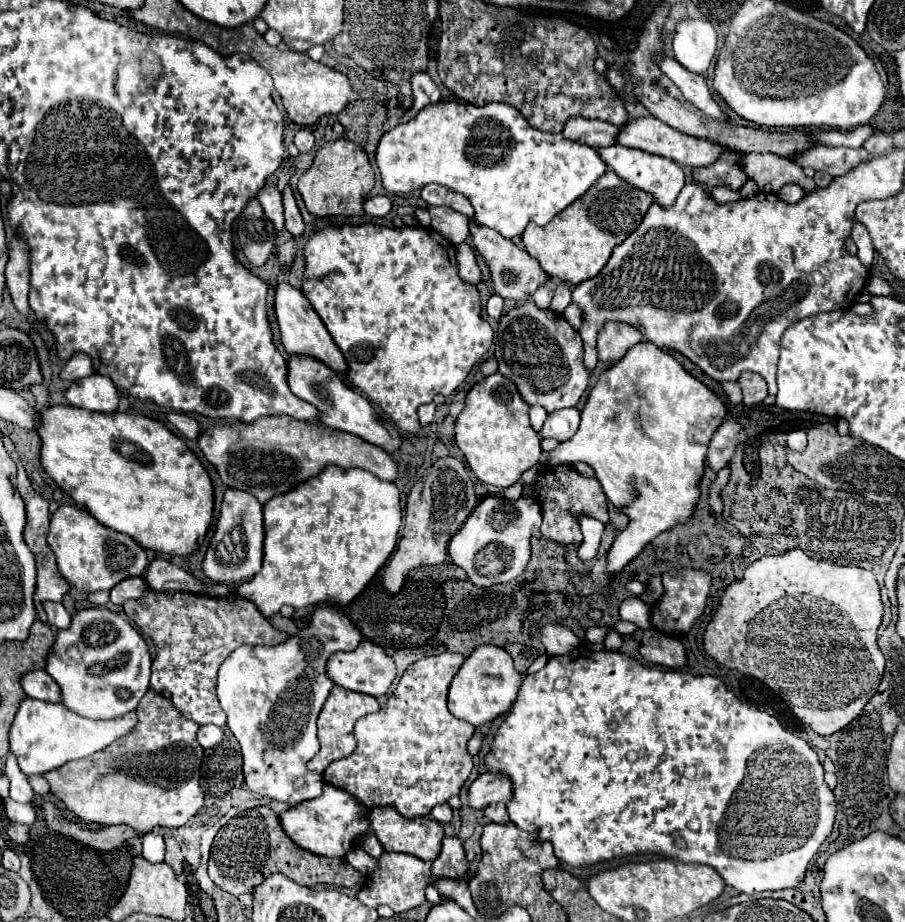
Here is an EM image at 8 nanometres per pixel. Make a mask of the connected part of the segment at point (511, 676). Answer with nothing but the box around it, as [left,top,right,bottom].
[449,646,523,728]

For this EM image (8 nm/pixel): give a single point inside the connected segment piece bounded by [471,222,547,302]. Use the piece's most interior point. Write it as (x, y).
(516, 275)

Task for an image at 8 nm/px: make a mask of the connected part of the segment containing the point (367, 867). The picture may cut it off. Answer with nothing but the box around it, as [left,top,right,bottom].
[345,846,377,874]

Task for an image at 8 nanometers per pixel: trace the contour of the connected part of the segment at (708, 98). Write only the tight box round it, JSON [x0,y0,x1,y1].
[659,56,729,122]

